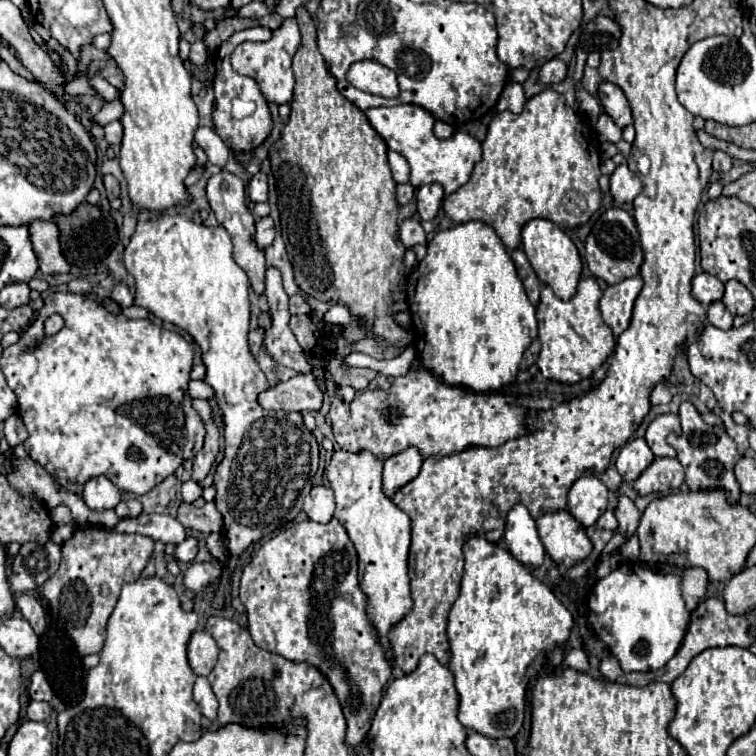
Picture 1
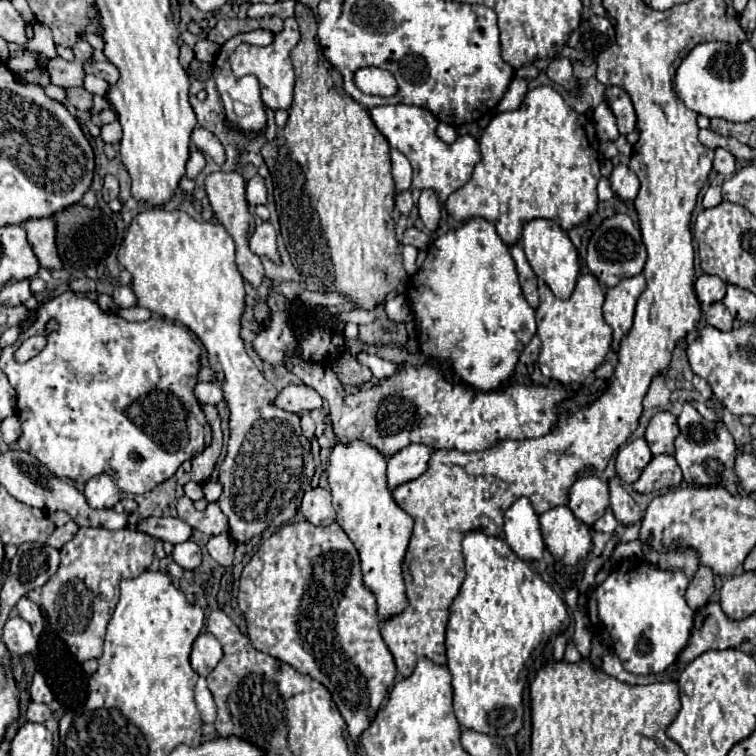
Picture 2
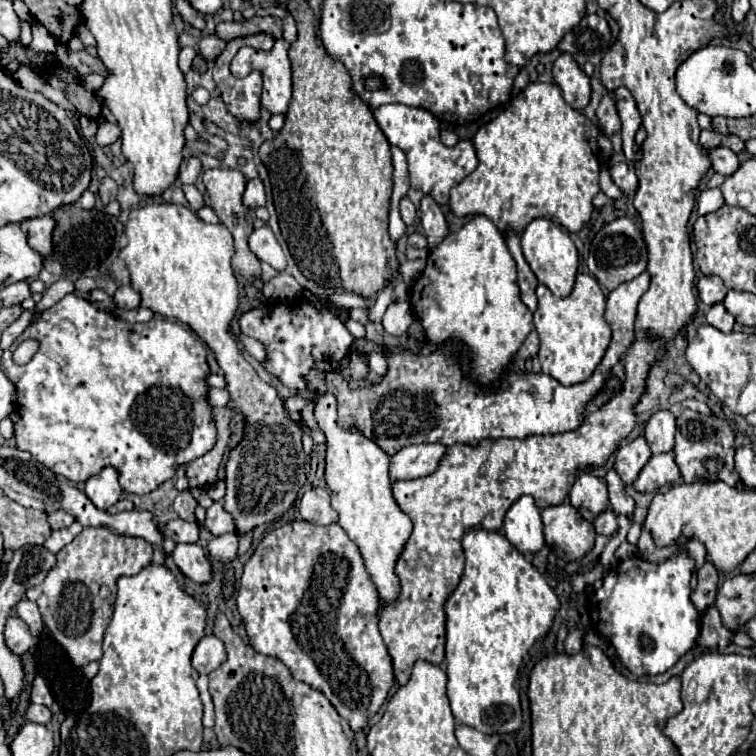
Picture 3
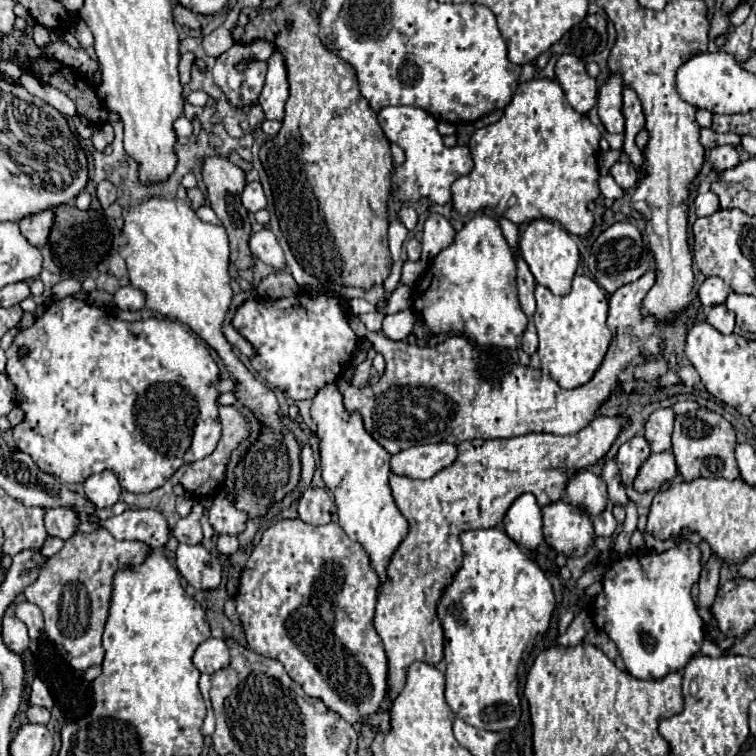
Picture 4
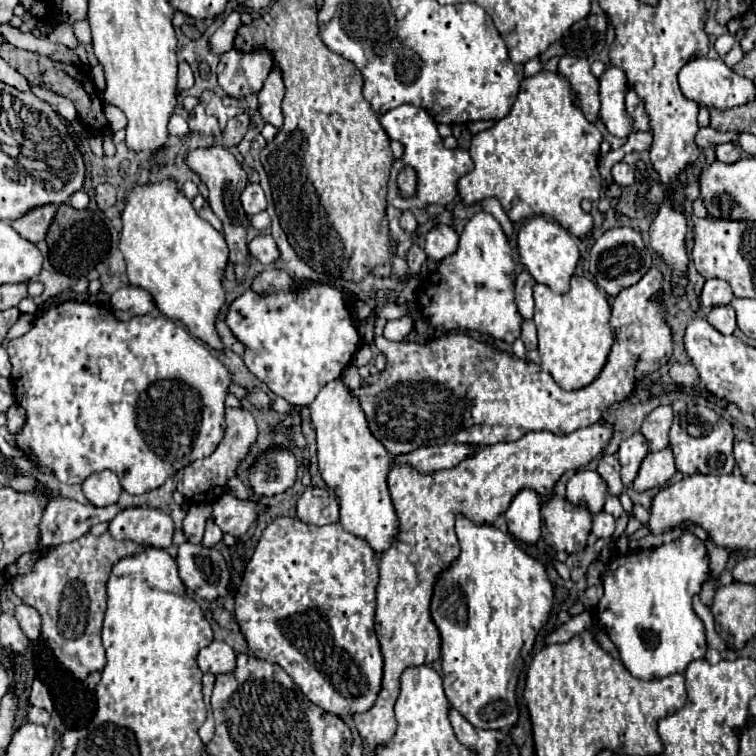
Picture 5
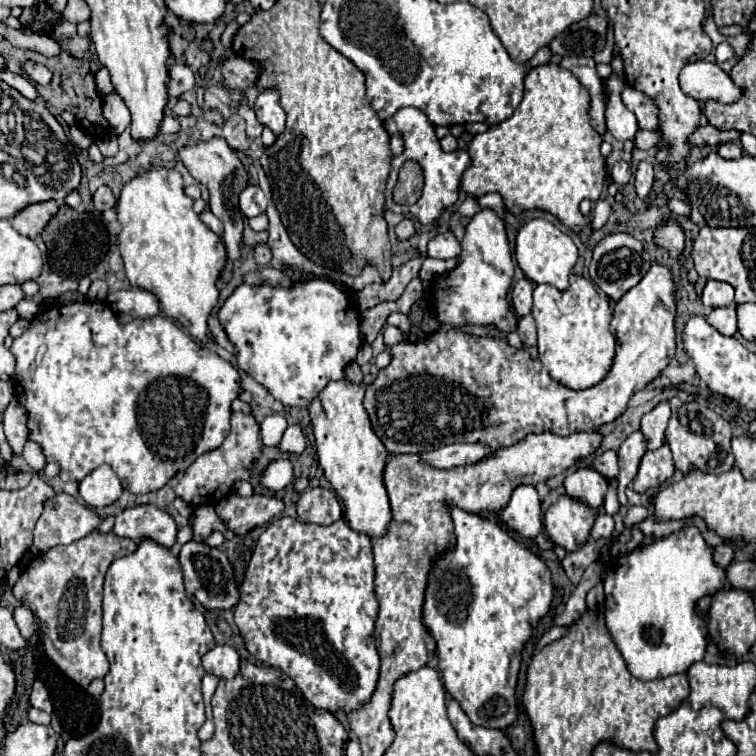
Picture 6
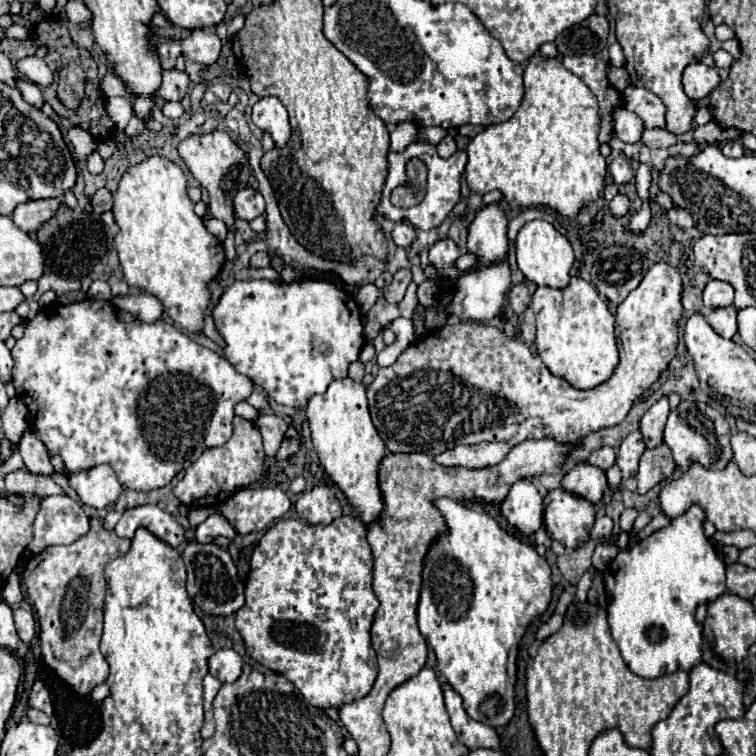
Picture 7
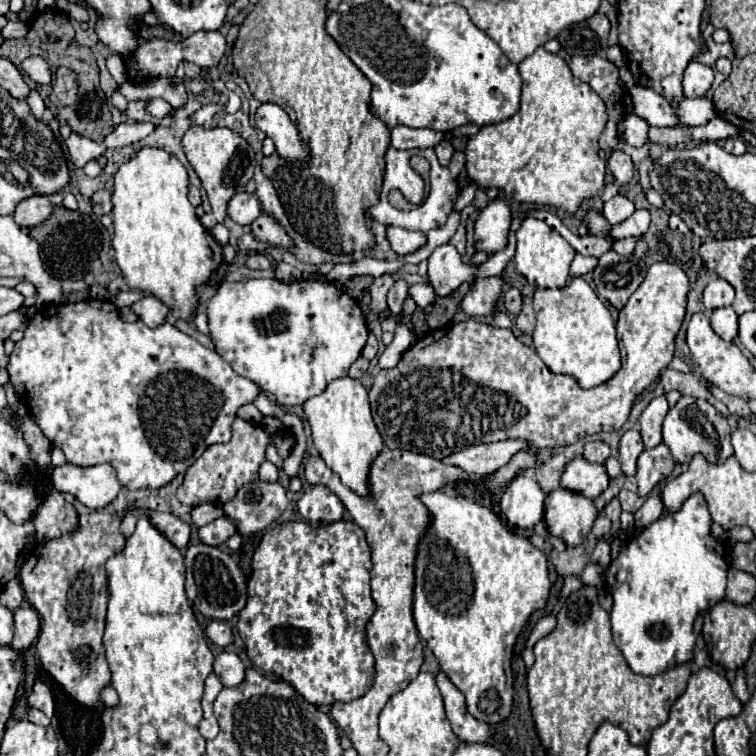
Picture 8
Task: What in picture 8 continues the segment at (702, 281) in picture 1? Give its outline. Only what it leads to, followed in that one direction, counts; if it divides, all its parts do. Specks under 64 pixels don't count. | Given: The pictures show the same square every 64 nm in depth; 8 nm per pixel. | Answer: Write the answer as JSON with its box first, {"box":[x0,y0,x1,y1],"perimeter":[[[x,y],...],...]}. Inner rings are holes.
{"box":[704,278,734,310],"perimeter":[[[716,278],[708,282],[708,286],[704,288],[704,306],[708,310],[724,308],[730,306],[732,302],[734,302],[734,288],[724,278]]]}

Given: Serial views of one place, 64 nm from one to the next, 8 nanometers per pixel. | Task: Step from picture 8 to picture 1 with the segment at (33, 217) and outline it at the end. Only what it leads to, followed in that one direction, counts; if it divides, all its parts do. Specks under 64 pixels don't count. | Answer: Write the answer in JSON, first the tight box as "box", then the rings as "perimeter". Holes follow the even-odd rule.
{"box":[28,220,70,274],"perimeter":[[[34,220],[28,224],[34,252],[44,274],[68,272],[70,264],[64,260],[58,244],[58,228],[50,220]]]}

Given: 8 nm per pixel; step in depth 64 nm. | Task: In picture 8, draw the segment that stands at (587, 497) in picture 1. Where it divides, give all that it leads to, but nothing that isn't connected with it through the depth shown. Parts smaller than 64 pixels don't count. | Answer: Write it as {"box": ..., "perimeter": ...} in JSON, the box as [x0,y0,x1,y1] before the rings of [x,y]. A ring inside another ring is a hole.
{"box":[560,456,610,498],"perimeter":[[[576,456],[568,462],[560,484],[562,488],[580,492],[588,498],[596,498],[608,488],[610,476],[604,468],[604,464],[592,464],[590,460],[584,460],[584,456]]]}

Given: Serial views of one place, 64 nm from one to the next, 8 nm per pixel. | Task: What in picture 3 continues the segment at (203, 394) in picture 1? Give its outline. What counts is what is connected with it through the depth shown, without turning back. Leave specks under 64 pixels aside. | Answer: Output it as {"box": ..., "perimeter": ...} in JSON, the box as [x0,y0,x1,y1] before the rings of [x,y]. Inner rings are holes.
{"box":[208,388,230,406],"perimeter":[[[212,388],[210,394],[208,394],[208,400],[210,400],[212,406],[226,406],[226,404],[230,402],[230,396],[228,396],[226,390],[216,390],[216,388]]]}

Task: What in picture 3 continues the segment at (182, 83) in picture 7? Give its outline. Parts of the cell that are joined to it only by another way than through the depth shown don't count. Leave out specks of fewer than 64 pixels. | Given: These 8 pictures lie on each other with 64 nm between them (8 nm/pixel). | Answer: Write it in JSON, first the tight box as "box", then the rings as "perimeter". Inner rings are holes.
{"box":[180,48,196,74],"perimeter":[[[182,48],[182,52],[180,52],[180,70],[182,70],[182,74],[188,74],[194,56],[196,56],[194,48]]]}

